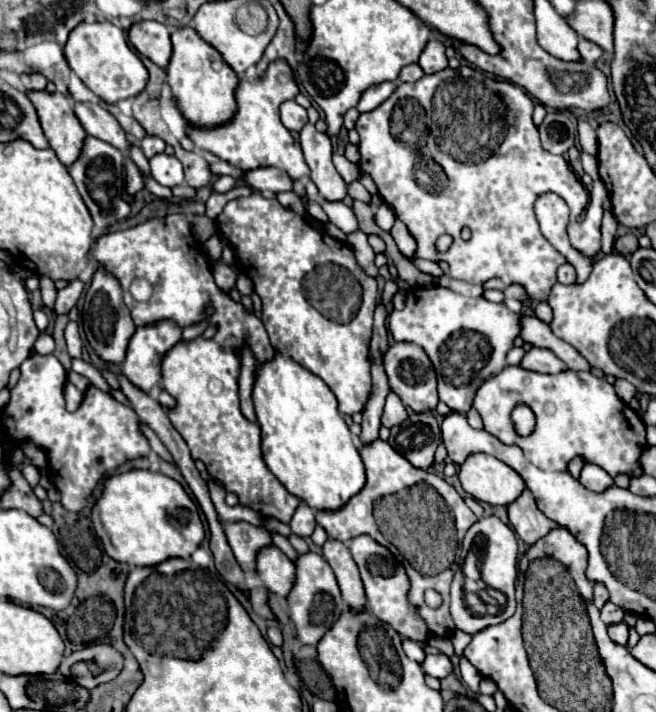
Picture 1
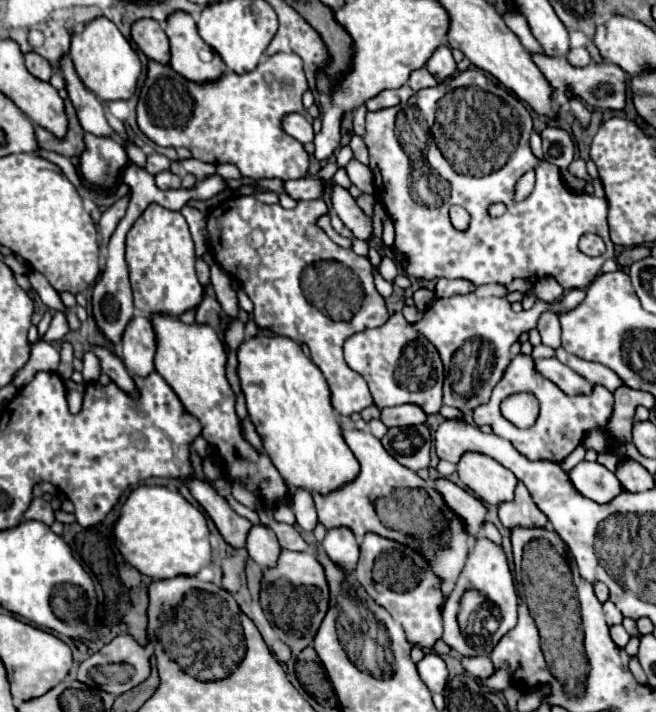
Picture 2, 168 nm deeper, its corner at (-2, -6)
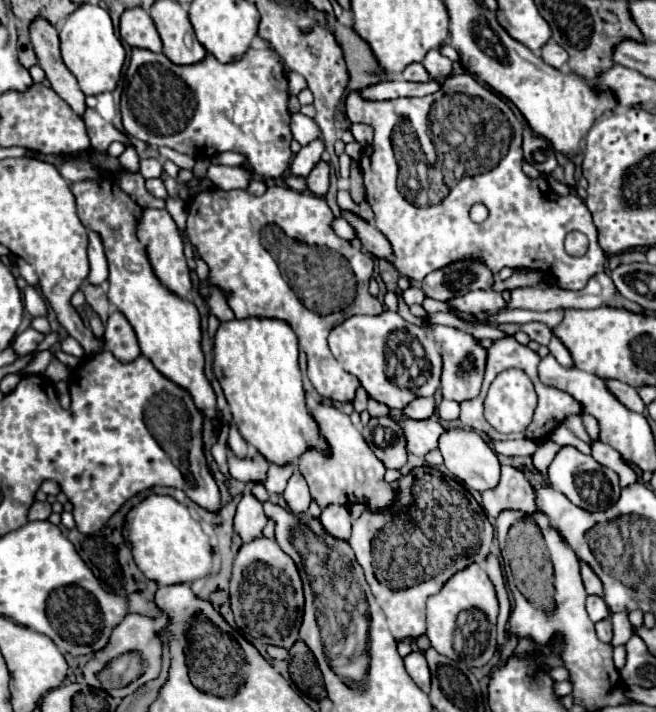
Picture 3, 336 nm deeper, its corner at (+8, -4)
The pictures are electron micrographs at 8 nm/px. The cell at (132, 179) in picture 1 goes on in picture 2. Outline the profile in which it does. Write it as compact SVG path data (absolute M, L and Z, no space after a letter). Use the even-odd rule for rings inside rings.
M126 196L126 198L120 198L116 204L112 204L112 206L102 214L102 218L100 218L100 222L98 222L98 232L100 232L100 242L102 242L102 244L108 244L112 232L116 230L120 218L122 218L124 212L126 212L128 200L130 200L128 196Z

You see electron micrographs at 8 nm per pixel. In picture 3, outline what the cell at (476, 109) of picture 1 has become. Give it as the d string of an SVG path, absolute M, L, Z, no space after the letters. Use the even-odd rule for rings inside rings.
M468 72L462 76L452 74L442 82L438 92L422 96L422 98L368 102L368 100L362 100L358 92L352 92L346 98L346 116L350 122L368 124L374 130L372 144L360 156L360 170L364 174L366 200L376 214L376 228L392 244L392 250L394 250L392 264L402 276L410 280L424 280L430 272L440 270L452 262L478 260L484 266L488 266L488 270L494 276L504 266L510 266L514 270L518 268L540 270L540 272L552 274L560 288L578 290L586 286L586 280L594 276L594 272L604 270L606 256L602 248L598 246L596 228L592 224L592 214L586 208L584 200L580 200L576 194L556 196L544 176L532 180L530 176L522 172L520 168L522 124L518 122L508 102L502 96L498 96L494 90L474 80L472 74ZM452 102L454 106L460 104L460 110L458 108L452 110ZM504 138L510 140L506 154L504 154ZM430 142L432 142L432 148L430 148ZM434 148L438 154L438 164L430 160L430 156L434 156ZM476 202L484 202L490 210L488 220L484 220L482 224L474 224L468 216L470 206ZM572 230L584 232L590 240L590 252L586 252L586 256L582 258L574 258L566 254L564 250L564 238Z

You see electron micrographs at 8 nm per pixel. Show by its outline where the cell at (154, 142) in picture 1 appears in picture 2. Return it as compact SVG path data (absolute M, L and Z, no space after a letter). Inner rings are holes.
M150 154L148 160L146 160L146 170L150 174L158 174L158 172L164 172L164 170L170 170L170 160L162 154Z

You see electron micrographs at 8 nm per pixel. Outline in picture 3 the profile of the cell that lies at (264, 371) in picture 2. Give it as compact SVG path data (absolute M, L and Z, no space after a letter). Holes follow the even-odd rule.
M246 318L222 322L214 336L214 374L220 380L224 396L230 404L232 418L240 428L242 438L254 446L266 462L286 466L296 462L306 450L314 448L324 456L330 456L330 446L320 434L316 420L306 408L306 392L302 386L302 372L298 366L298 340L294 330L282 320L270 318Z

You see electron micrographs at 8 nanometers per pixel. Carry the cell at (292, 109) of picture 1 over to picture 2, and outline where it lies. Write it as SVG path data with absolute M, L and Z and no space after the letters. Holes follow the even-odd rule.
M288 114L284 118L284 130L286 130L286 134L290 134L292 138L296 138L302 144L314 140L312 124L302 114Z

